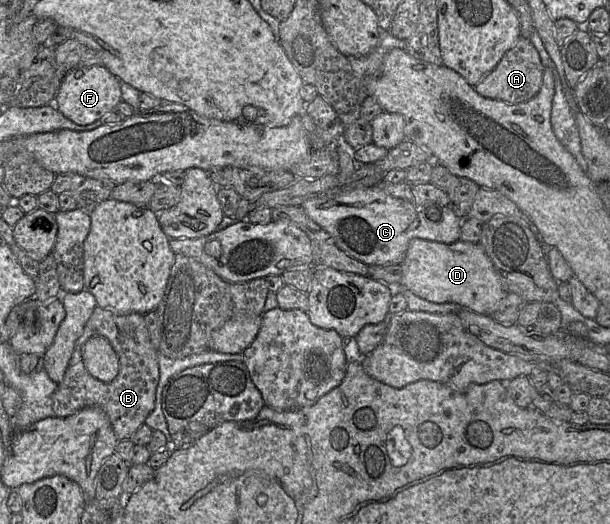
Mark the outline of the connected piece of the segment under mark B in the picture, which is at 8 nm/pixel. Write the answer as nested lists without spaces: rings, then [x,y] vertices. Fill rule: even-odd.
[[[96,306],[83,333],[75,342],[64,377],[52,395],[52,410],[55,417],[62,418],[87,407],[100,408],[107,415],[117,439],[129,440],[154,409],[158,380],[157,350],[151,343],[144,315],[117,315]],[[93,336],[106,338],[118,356],[119,372],[109,383],[101,382],[90,375],[83,363],[82,346]]]

